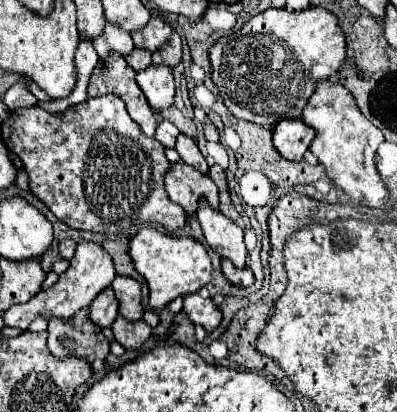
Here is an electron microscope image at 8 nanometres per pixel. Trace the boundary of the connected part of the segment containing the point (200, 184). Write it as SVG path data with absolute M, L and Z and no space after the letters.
M179 161L171 165L165 177L167 193L173 203L185 209L185 215L191 217L197 211L197 203L203 197L213 209L219 209L219 191L209 175L199 173L195 167Z

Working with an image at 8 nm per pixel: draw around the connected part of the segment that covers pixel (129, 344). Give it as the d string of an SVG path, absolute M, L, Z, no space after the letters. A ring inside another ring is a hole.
M123 317L115 319L111 331L115 335L115 341L121 343L125 349L139 349L151 337L151 327L145 321L129 323L123 321Z

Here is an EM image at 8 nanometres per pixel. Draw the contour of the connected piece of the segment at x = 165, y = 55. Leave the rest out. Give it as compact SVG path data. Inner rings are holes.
M173 31L171 41L167 41L167 45L159 49L159 53L153 53L153 63L167 67L175 67L177 63L181 63L181 37L177 31Z

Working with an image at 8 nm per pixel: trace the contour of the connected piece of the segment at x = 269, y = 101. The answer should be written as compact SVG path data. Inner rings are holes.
M309 7L305 11L267 9L249 19L239 31L221 37L209 49L209 59L213 67L211 79L231 115L261 127L275 127L281 119L301 119L301 111L317 83L339 71L345 61L345 37L335 17L323 7Z

